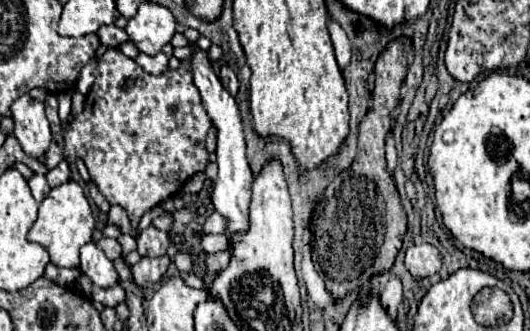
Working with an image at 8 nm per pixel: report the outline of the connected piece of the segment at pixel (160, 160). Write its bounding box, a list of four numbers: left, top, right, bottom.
[62,48,212,228]

